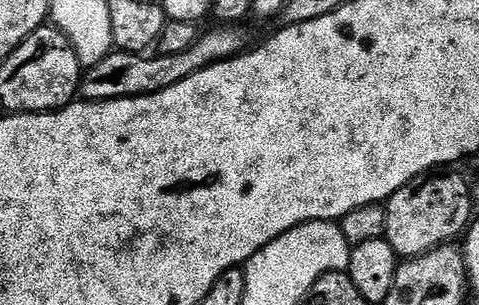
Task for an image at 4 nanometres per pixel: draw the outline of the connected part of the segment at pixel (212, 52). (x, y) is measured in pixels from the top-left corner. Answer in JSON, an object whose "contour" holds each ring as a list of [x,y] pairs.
{"contour":[[[213,26],[210,32],[202,31],[197,41],[187,50],[183,50],[183,54],[163,56],[120,50],[110,51],[109,55],[103,58],[103,62],[84,69],[79,89],[80,99],[82,101],[118,100],[167,90],[175,86],[175,82],[183,82],[191,74],[216,64],[219,60],[232,60],[233,57],[240,56],[247,48],[243,29],[244,27],[241,26]]]}

